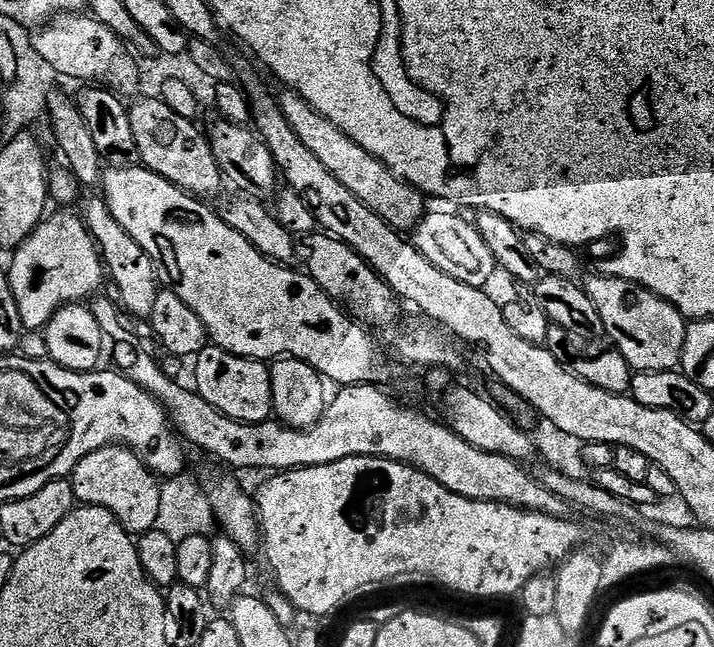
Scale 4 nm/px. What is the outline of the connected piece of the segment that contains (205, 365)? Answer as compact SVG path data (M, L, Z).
M209 346L194 358L196 381L194 387L210 406L222 410L230 418L243 424L261 424L273 415L272 374L269 365L251 356L230 354L226 350Z

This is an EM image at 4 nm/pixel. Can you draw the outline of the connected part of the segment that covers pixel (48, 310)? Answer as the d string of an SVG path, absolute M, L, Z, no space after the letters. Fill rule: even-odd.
M70 210L56 211L60 212L49 213L31 232L30 238L13 251L12 262L7 267L11 293L18 303L25 331L46 328L58 309L93 297L101 291L104 280L106 282L106 269L99 248L83 219Z

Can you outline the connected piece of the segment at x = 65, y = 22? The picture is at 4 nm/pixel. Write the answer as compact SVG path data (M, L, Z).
M66 12L63 16L54 16L32 36L32 40L42 61L64 80L88 80L84 82L95 82L120 94L132 92L140 84L137 57L114 30L108 29L91 14Z

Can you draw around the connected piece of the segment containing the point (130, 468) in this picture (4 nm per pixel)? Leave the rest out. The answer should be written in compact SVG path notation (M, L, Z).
M118 444L99 448L78 462L71 474L72 489L77 501L84 506L98 506L110 510L114 518L133 537L139 538L143 532L150 532L158 522L159 494L161 481L151 472L137 452Z

